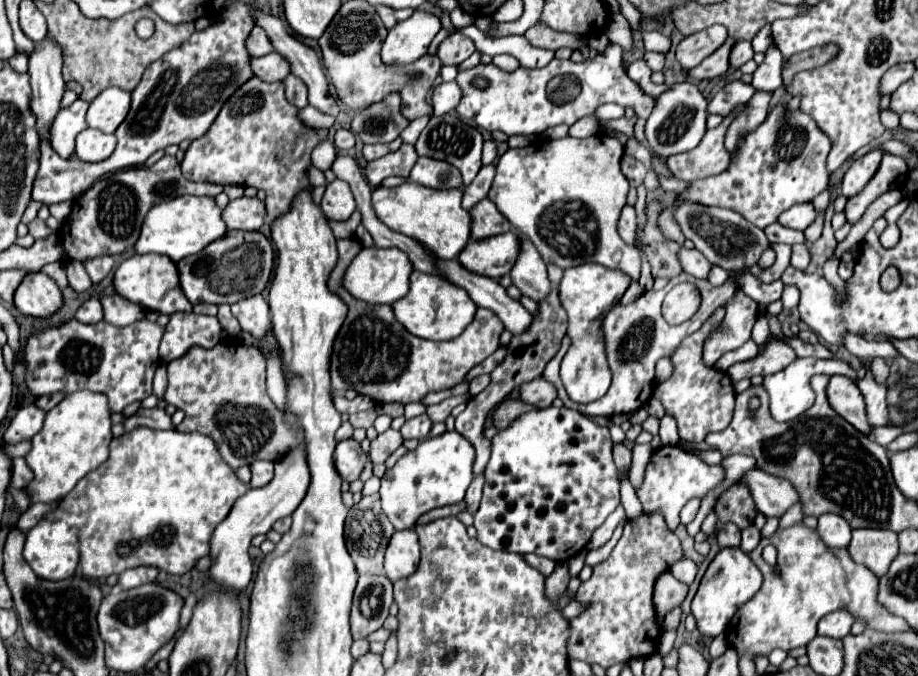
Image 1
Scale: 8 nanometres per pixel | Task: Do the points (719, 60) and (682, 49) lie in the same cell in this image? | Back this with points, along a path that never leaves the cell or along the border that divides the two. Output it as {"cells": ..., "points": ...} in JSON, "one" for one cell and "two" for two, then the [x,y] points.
{"cells":"two","points":[[688,72],[724,45],[725,40],[729,36]]}

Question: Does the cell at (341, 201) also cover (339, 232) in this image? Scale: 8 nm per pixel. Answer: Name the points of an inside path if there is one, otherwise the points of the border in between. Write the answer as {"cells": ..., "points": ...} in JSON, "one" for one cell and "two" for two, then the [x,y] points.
{"cells":"two","points":[[328,219],[333,221],[346,221],[352,216],[356,208]]}

